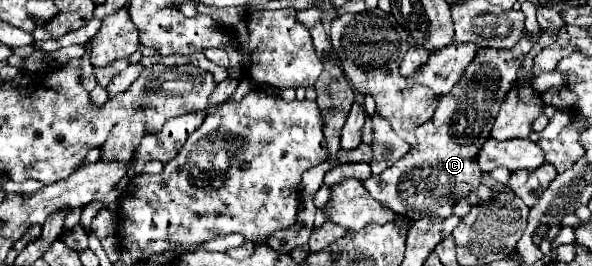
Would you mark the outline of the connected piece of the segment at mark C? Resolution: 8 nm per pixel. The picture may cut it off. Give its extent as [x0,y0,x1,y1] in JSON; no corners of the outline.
[364,31,540,219]

